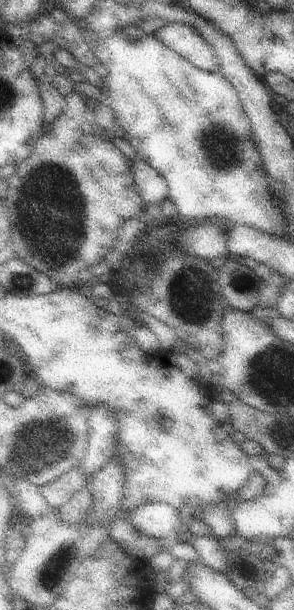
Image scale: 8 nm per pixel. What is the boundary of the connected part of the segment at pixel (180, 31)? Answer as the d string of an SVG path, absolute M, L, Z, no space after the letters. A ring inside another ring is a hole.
M165 24L153 32L163 46L169 46L175 54L203 72L219 72L219 64L213 48L201 38L201 34L189 24Z

